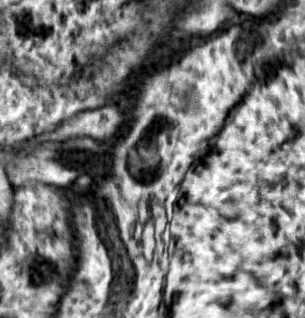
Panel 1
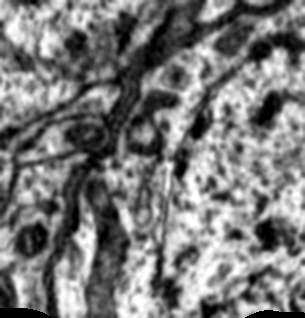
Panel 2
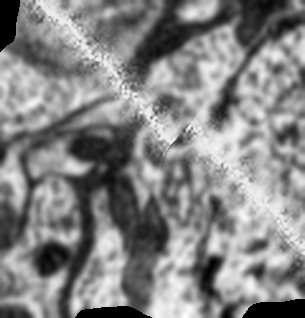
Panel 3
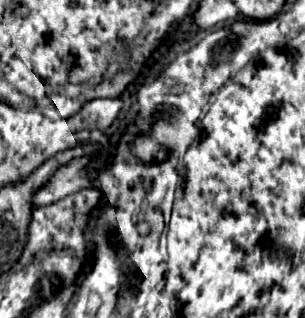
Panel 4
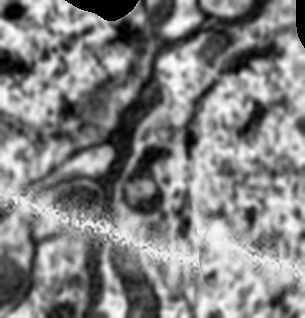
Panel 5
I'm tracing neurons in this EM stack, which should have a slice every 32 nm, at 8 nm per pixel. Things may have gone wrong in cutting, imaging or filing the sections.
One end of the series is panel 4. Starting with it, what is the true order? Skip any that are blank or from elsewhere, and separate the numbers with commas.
4, 2, 5, 1, 3

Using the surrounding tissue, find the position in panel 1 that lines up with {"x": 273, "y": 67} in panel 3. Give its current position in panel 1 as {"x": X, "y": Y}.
{"x": 263, "y": 122}

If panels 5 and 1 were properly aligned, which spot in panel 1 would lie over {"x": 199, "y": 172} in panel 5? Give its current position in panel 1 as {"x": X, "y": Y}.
{"x": 216, "y": 182}

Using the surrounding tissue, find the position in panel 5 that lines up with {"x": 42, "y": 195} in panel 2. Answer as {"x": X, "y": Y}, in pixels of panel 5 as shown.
{"x": 69, "y": 271}

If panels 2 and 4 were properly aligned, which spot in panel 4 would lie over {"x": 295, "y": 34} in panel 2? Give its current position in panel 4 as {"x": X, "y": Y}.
{"x": 292, "y": 43}

